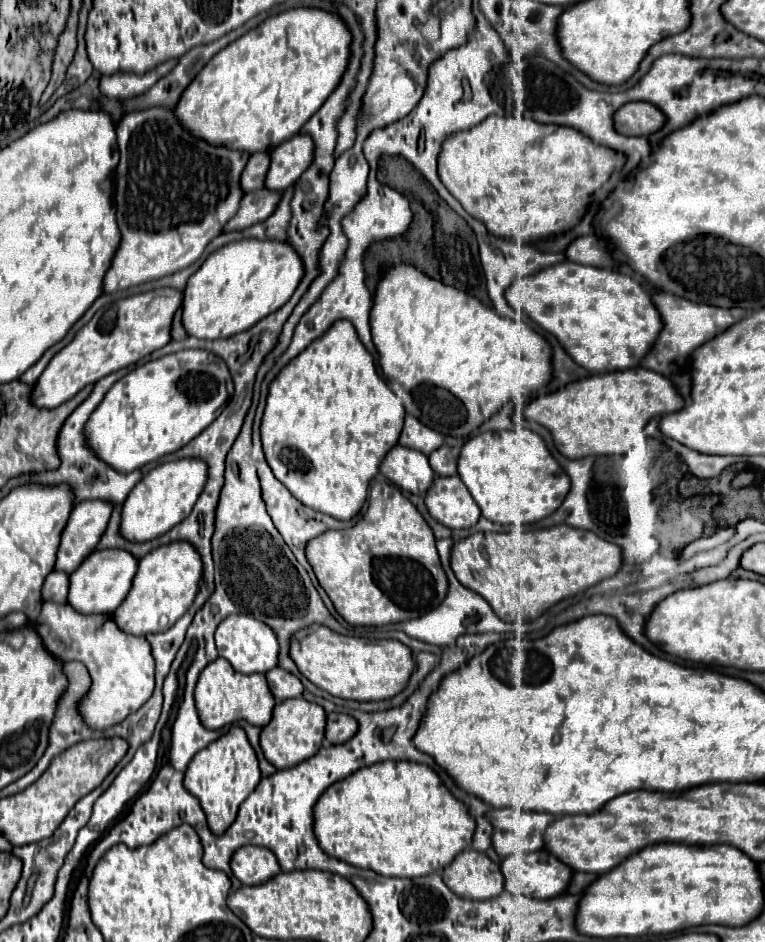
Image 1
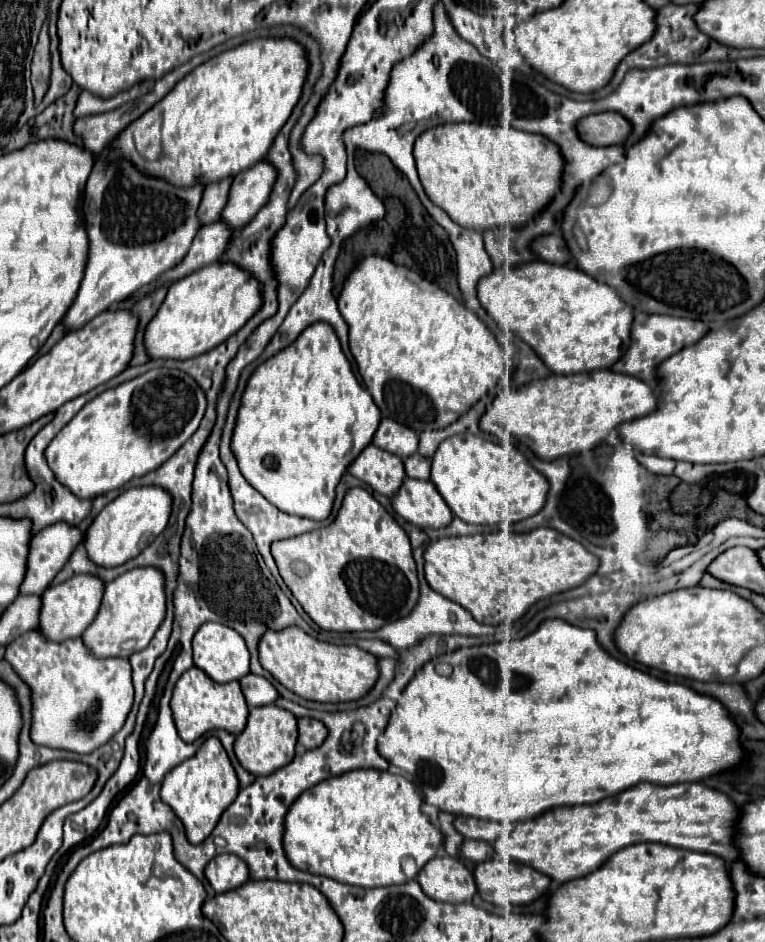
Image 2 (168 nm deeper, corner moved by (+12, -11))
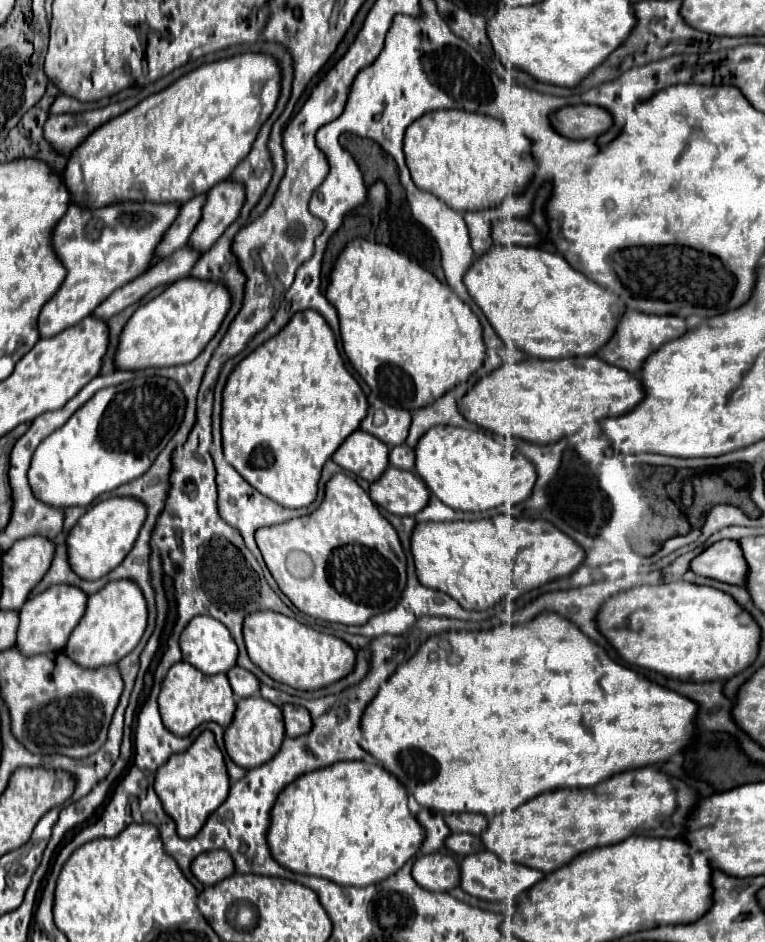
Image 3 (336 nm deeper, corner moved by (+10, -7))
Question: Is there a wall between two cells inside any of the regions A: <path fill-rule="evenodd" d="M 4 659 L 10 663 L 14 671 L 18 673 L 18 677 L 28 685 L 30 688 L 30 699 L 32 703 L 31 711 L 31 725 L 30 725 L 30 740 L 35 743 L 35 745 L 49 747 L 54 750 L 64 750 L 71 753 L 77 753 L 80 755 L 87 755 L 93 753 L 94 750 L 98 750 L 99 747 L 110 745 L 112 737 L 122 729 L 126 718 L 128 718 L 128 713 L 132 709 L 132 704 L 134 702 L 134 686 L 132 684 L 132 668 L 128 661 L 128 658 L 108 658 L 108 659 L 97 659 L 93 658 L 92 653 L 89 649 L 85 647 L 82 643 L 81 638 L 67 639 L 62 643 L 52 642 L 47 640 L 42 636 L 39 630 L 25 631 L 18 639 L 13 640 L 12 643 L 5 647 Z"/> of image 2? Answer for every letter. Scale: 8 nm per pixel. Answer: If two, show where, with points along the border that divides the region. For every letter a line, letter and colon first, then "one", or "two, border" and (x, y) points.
A: one

